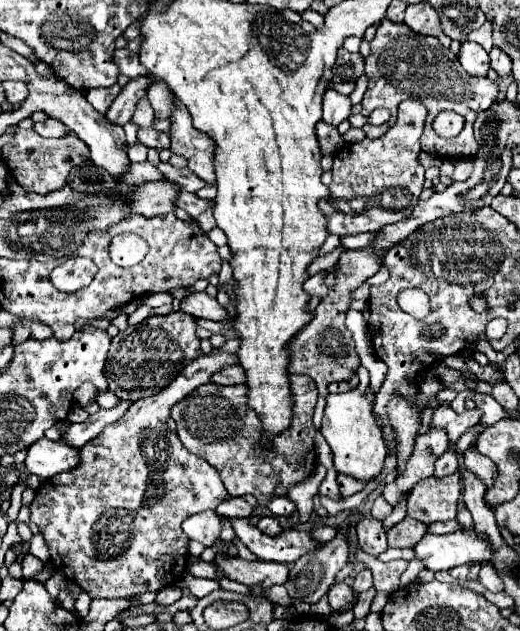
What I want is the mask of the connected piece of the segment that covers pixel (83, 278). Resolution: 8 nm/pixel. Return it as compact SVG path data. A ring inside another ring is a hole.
M72 257L50 273L50 281L54 283L56 289L72 293L90 285L94 275L96 275L96 265L90 259Z

